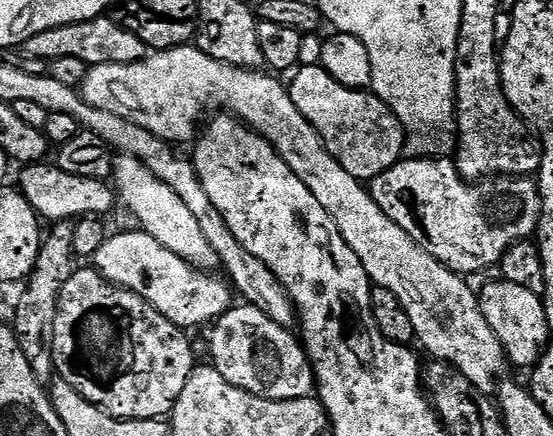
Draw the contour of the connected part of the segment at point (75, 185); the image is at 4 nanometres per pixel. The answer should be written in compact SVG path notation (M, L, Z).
M41 162L21 167L20 184L18 183L19 191L24 193L36 215L45 221L72 222L81 216L103 217L104 212L110 211L115 204L118 204L117 193L105 181L78 178L74 174L66 174L66 170L62 170L55 163L48 163Z

